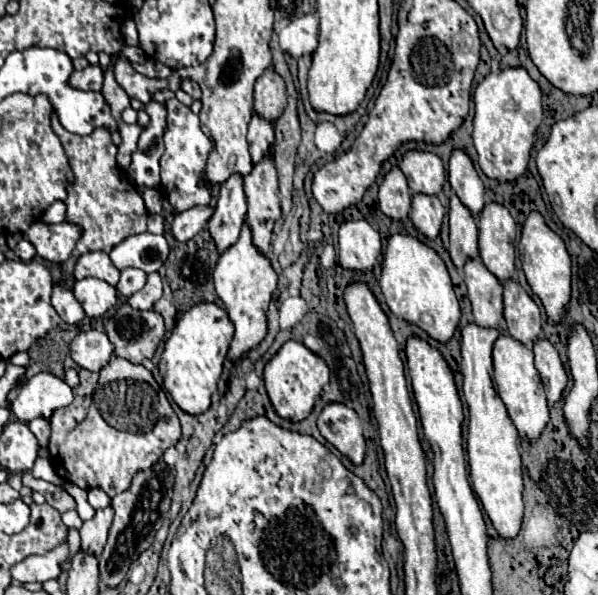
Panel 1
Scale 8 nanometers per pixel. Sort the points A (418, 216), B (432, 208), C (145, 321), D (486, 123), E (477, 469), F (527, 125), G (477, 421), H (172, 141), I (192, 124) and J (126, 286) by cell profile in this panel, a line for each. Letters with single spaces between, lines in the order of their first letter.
A B
C
D F
E G
H I
J

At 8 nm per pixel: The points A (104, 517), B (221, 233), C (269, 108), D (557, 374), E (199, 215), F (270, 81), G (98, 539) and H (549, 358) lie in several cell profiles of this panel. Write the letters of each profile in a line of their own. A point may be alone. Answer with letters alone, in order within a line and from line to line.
A G
B
C F
D H
E

